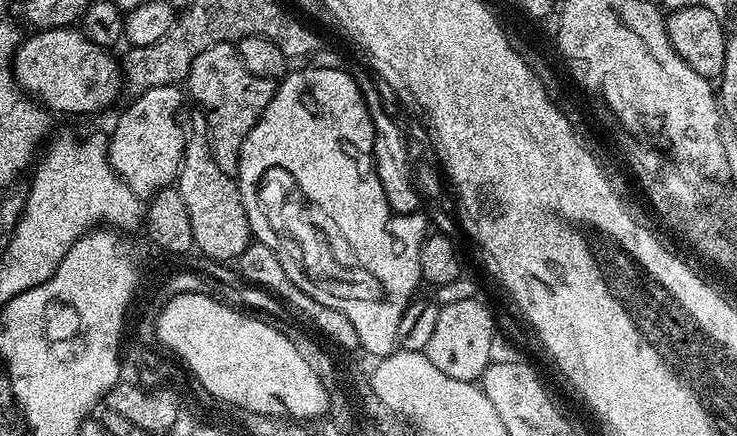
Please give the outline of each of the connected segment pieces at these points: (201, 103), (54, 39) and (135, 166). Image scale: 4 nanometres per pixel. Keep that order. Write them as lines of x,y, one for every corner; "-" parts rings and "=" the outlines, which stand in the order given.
236,44
210,46
210,50
202,50
202,54
194,58
194,66
190,66
186,81
186,92
191,99
192,96
196,99
195,107
204,113
208,123
208,136
212,140
212,153
218,167
227,176
236,178
241,175
240,148
246,142
250,130
254,130
254,126
262,118
266,106
270,106
276,86
276,80
252,74
243,65
=
79,27
51,28
45,32
39,30
31,33
32,37
21,39
20,47
14,57
14,75
17,84
27,95
35,98
53,113
59,112
100,112
116,100
120,88
122,92
122,68
111,56
105,45
97,44
91,36
=
177,85
154,86
150,90
139,93
136,100
116,120
112,128
112,137
107,137
108,157
114,166
114,170
120,176
120,180
138,197
151,198
163,188
175,185
180,174
180,164
184,161
185,129
180,129
180,120
176,115
180,112
186,96

